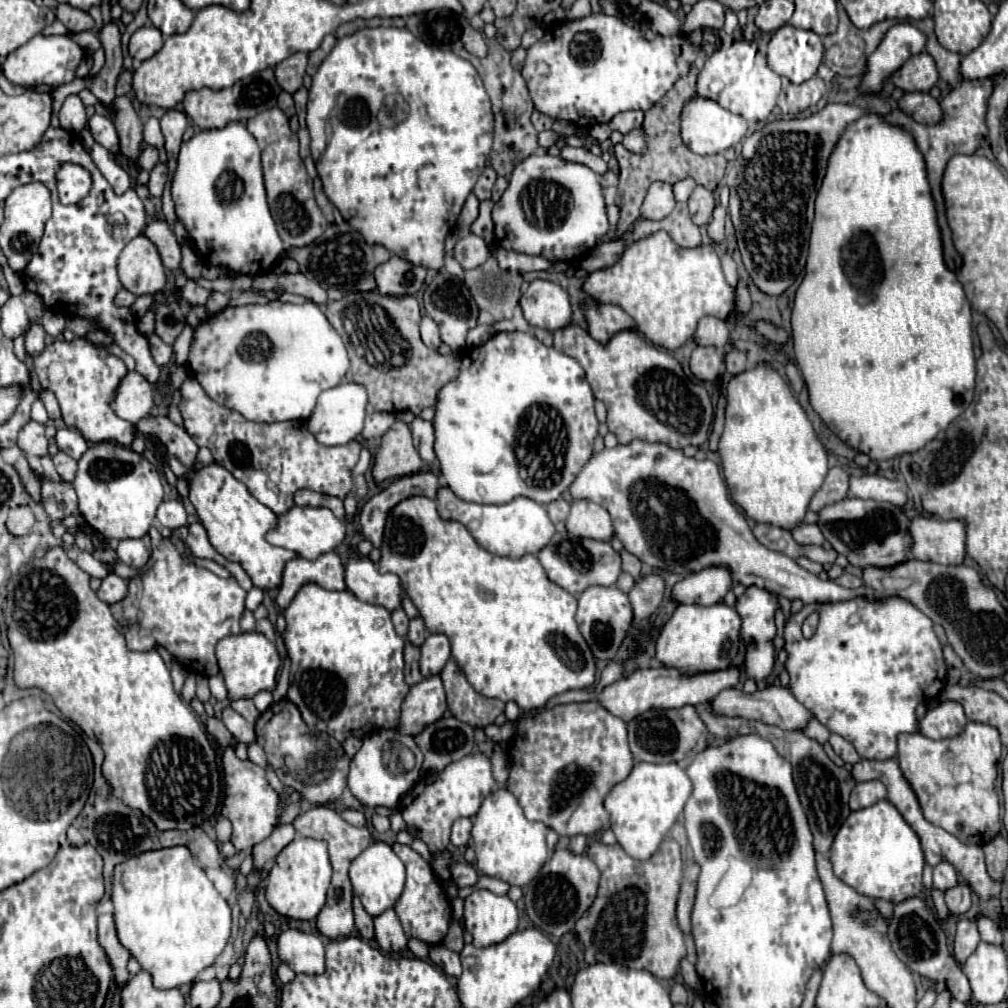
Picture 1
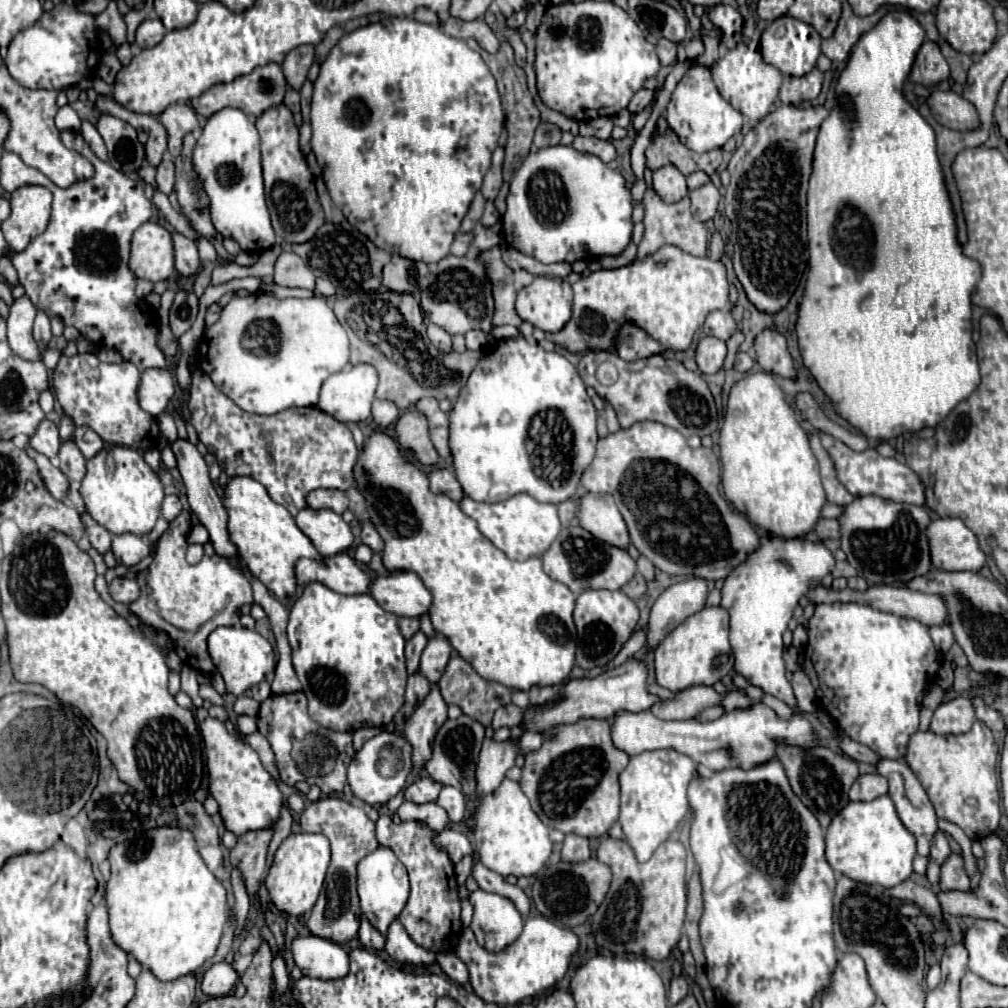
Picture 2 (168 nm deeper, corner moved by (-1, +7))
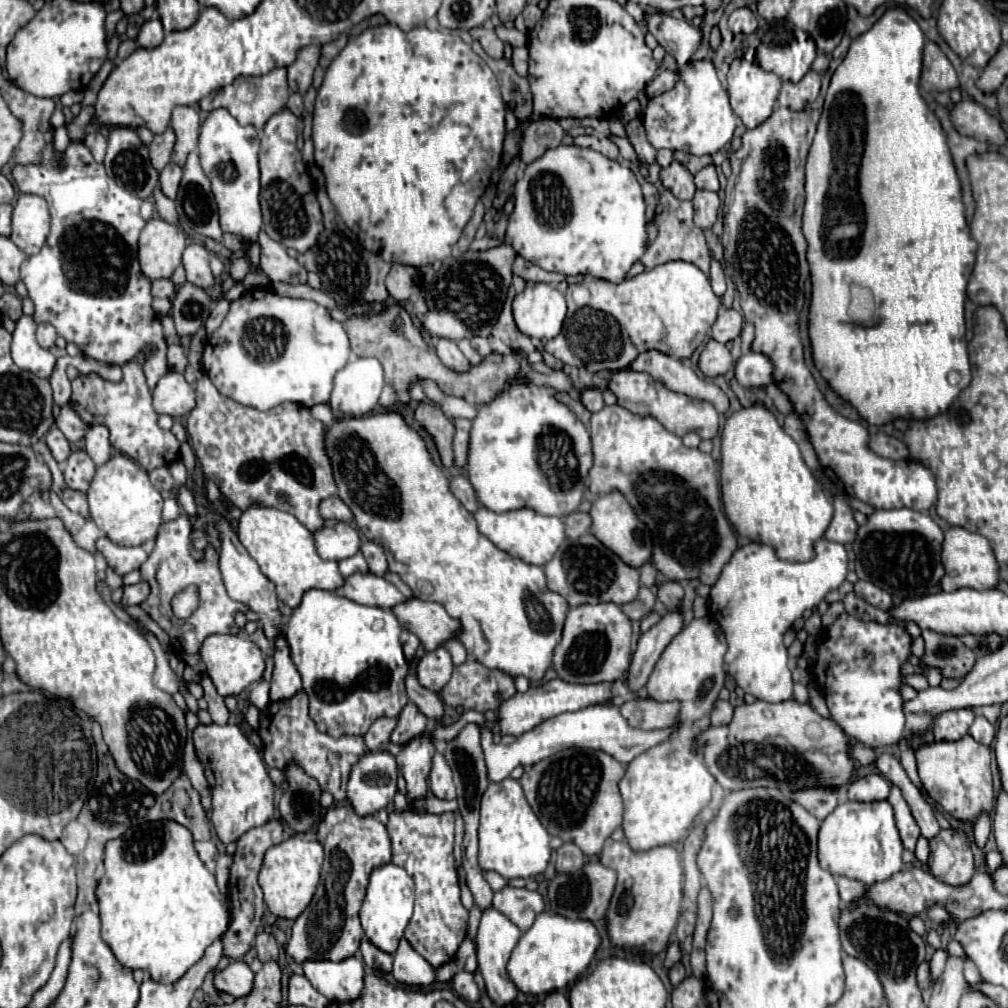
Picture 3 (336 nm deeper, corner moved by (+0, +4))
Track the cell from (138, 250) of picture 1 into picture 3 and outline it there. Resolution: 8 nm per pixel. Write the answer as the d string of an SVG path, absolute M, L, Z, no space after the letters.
M150 219L146 227L140 233L140 249L138 249L138 261L142 267L142 273L148 279L164 279L172 277L174 269L182 263L182 251L186 247L186 237L184 231L164 219Z

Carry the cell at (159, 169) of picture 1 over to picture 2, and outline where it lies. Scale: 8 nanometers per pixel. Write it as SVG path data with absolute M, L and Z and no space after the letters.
M163 160L159 166L157 166L157 188L165 194L171 194L173 192L173 184L175 184L175 166L171 160Z

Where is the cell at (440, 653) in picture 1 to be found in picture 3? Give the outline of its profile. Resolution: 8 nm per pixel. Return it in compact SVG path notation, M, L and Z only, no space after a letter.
M438 647L426 653L424 657L420 657L416 665L416 677L420 685L426 687L428 691L440 693L442 687L448 683L452 669L454 669L454 663L452 663L450 653L444 647Z

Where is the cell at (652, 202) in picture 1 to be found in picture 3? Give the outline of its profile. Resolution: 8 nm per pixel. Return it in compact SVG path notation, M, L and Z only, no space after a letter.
M672 161L670 167L662 169L660 179L666 189L670 189L678 199L692 199L696 185L694 185L694 175L678 161Z

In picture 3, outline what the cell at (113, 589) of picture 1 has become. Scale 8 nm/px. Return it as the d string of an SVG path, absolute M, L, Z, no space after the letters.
M140 581L136 585L126 585L122 603L124 605L140 605L148 595L150 595L150 585L146 581Z

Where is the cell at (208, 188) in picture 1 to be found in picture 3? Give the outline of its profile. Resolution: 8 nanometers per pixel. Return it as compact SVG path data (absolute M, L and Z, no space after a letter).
M214 109L200 129L200 165L212 183L212 193L220 211L220 227L226 233L242 235L254 243L262 229L262 213L258 203L260 171L258 149L260 139L252 125L240 125L226 109Z

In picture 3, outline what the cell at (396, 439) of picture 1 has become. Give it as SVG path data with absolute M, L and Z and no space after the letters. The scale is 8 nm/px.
M432 401L420 403L416 409L416 421L428 429L428 433L434 437L440 459L446 469L454 465L454 449L452 449L452 439L454 439L454 423L450 417L444 415L444 411L434 405Z

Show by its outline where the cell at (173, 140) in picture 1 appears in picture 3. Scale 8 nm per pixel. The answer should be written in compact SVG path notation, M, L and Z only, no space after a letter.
M176 107L172 111L172 125L176 133L176 145L172 153L172 161L180 167L184 167L188 153L192 153L198 145L198 133L200 133L200 117L194 107Z

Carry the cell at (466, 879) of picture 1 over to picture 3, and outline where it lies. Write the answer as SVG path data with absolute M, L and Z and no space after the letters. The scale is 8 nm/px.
M504 887L494 893L494 905L502 915L506 915L520 931L528 931L534 919L544 911L544 899L538 891Z

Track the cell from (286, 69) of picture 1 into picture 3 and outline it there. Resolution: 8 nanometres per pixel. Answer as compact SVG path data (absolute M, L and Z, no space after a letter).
M316 45L304 47L298 53L296 61L288 67L288 83L292 91L306 95L308 87L312 85L312 73L318 67L318 59L320 59L320 47Z

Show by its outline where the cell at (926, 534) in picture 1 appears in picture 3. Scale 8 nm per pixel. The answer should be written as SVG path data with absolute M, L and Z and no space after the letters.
M950 527L944 535L944 549L942 549L942 563L946 569L946 575L942 577L942 589L944 591L956 591L962 587L972 589L988 589L996 587L1000 581L1000 565L994 557L994 551L978 533L970 533L962 527Z

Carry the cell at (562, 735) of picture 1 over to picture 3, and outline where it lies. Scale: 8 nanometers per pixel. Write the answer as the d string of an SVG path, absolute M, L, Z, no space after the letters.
M564 749L532 765L520 779L526 799L550 835L576 843L584 855L600 855L604 841L622 825L622 797L618 783L624 765L604 751Z

